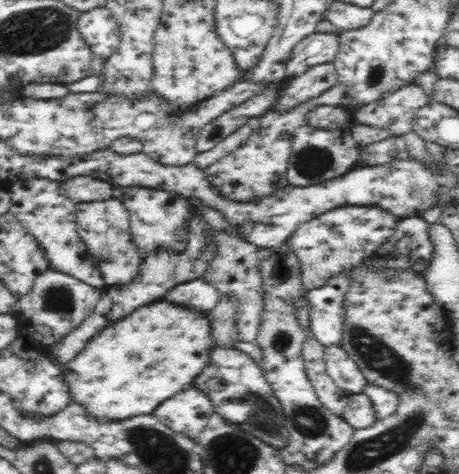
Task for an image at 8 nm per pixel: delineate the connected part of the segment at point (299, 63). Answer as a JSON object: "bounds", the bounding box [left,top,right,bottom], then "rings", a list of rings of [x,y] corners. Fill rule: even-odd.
{"bounds":[286,33,339,79],"rings":[[[312,33],[294,46],[291,58],[286,62],[288,79],[302,75],[313,65],[335,62],[339,53],[339,35]]]}

